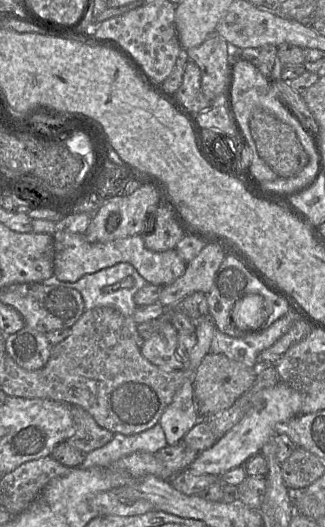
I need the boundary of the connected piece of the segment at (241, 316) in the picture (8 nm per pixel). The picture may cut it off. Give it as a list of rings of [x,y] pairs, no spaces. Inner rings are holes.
[[[247,294],[233,306],[231,319],[235,326],[245,332],[255,332],[267,319],[264,299],[259,294]]]

